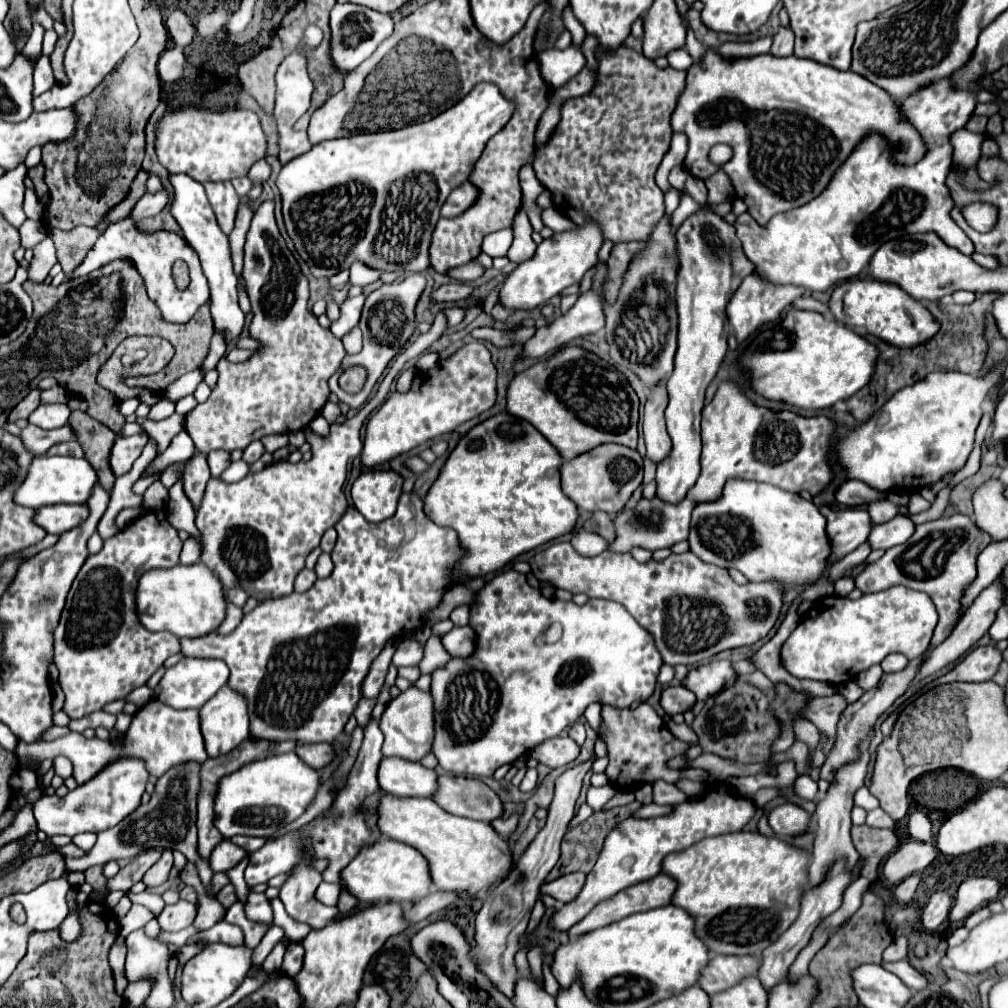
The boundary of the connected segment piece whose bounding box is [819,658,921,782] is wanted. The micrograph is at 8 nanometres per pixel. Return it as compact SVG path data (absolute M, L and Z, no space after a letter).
M917 658L917 660L911 660L909 662L909 666L905 668L905 670L901 670L901 672L895 672L895 674L883 674L883 678L881 678L881 682L873 688L873 690L869 690L869 692L865 692L857 702L853 702L853 704L849 704L843 712L841 712L841 716L839 716L839 722L837 722L837 738L835 738L835 744L833 744L833 748L829 750L829 754L827 754L827 760L825 760L825 764L821 766L821 772L819 772L819 778L823 778L823 780L827 780L827 782L831 782L833 780L833 774L835 774L835 770L839 770L839 766L843 766L843 764L847 764L847 760L853 760L855 758L855 754L857 754L857 744L859 744L859 738L863 738L863 734L867 734L867 730L875 724L875 720L907 690L907 686L909 686L909 682L911 682L911 678L915 676L915 666L919 666L919 662L921 662L921 658Z

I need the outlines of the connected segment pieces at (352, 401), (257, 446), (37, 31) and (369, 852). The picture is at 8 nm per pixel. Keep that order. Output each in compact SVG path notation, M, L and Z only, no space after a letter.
M411 274L399 282L391 282L391 284L383 284L379 286L377 290L373 290L365 304L363 304L363 310L361 310L361 320L359 320L359 328L363 332L363 348L361 352L357 354L345 354L341 366L349 366L349 364L361 364L367 368L369 372L369 378L367 378L367 384L363 386L363 390L359 394L347 394L343 390L339 390L339 384L337 384L337 378L339 374L335 372L331 378L329 378L329 390L333 394L337 394L337 398L341 402L345 402L349 408L361 408L375 382L379 380L379 376L383 374L383 370L387 368L387 364L391 362L391 358L403 348L403 344L411 338L411 334L415 332L417 328L417 316L415 316L415 306L421 298L421 292L425 288L425 278L421 274Z
M257 440L257 442L251 442L251 444L243 450L243 460L249 462L249 464L257 462L261 456L263 456L263 444L261 444L259 440Z
M39 24L33 26L33 32L31 32L31 36L29 36L29 42L25 44L25 48L23 48L23 52L21 52L25 58L29 58L29 60L33 60L33 62L37 62L37 60L41 58L43 32L45 32L45 30L43 30Z
M395 840L363 848L357 858L347 866L347 870L343 870L343 880L347 888L359 898L359 902L363 902L363 906L375 902L415 904L429 894L429 888L433 884L427 858L413 846Z

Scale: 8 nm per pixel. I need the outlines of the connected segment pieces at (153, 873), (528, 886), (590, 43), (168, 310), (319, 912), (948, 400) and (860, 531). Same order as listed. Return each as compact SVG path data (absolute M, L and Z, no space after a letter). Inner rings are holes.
M163 850L161 860L159 860L157 864L153 864L153 866L145 872L145 876L143 876L145 886L153 888L153 886L165 884L165 882L169 880L171 868L173 868L173 854L171 854L171 850Z
M593 760L573 766L565 770L557 782L555 782L555 798L549 806L549 816L547 824L539 830L535 840L527 846L527 850L521 854L521 858L515 864L515 870L511 870L509 878L505 878L499 886L495 886L489 896L483 902L483 908L477 914L477 932L475 932L476 953L473 960L479 970L485 974L493 986L503 992L505 996L513 996L513 984L517 980L517 968L515 968L515 954L519 950L519 940L527 930L531 910L535 902L539 900L541 886L545 882L545 876L553 870L553 866L559 860L559 846L563 840L563 834L567 832L567 824L573 818L575 810L575 800L581 790L581 780L583 776L591 770Z
M587 35L580 47L587 61L586 66L589 66L591 70L595 71L598 70L597 60L594 56L594 49L597 47L597 45L597 38L593 35Z
M121 220L109 226L107 232L103 232L99 236L99 240L95 242L95 246L87 252L87 258L75 268L73 278L79 276L87 276L93 270L113 262L115 258L125 258L131 260L135 264L135 268L139 270L139 274L145 280L145 288L149 298L157 304L157 308L161 310L161 316L165 322L173 322L173 324L186 324L197 312L197 308L209 300L209 286L207 286L207 278L201 272L201 264L199 258L195 254L195 250L191 250L191 246L187 246L187 242L183 238L179 238L173 232L157 232L157 234L147 234L141 232L133 226L131 220ZM175 260L185 260L191 272L191 284L187 286L187 290L179 292L173 284L171 278L171 266Z
M307 860L307 862L303 862L299 868L295 868L295 870L291 872L291 878L281 886L281 894L279 894L279 898L281 898L283 904L285 904L287 914L289 914L293 920L297 920L297 922L309 924L313 930L321 930L321 928L329 926L329 924L335 922L337 916L339 916L339 908L337 908L337 906L325 906L325 904L321 904L321 902L315 898L315 890L317 890L317 886L321 884L321 880L323 880L321 874L315 872L315 870L311 868L311 860Z
M1007 360L997 362L985 376L971 376L963 372L931 372L923 380L899 390L875 418L863 422L849 436L837 444L837 458L847 470L849 478L857 478L875 486L877 490L919 490L935 484L951 470L959 470L975 446L975 430L981 420L981 404L1001 380Z
M821 508L821 514L827 518L827 538L831 544L829 564L841 560L867 540L871 530L871 518L867 510Z

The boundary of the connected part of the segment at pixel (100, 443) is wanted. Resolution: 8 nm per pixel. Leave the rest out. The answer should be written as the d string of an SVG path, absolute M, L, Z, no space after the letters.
M79 410L71 412L69 424L75 424L79 434L79 444L85 450L85 458L91 462L91 466L95 466L95 472L99 474L99 484L111 494L115 474L111 470L109 456L117 434L109 430L105 424L93 420L89 414Z

